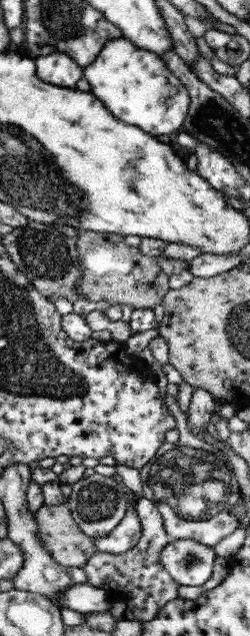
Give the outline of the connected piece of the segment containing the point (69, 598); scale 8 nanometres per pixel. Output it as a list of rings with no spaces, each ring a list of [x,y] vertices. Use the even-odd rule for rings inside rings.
[[[74,583],[64,593],[64,607],[79,613],[109,612],[114,605],[108,600],[108,591],[87,583]]]

